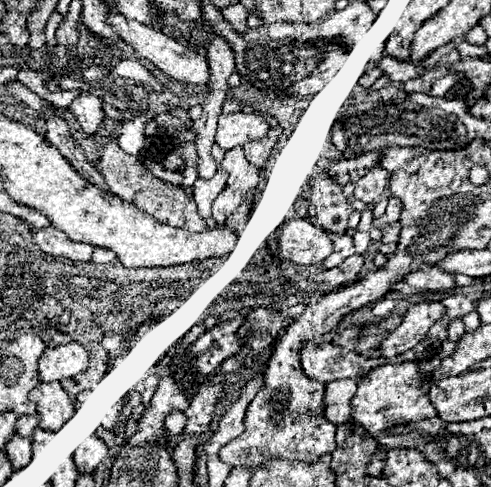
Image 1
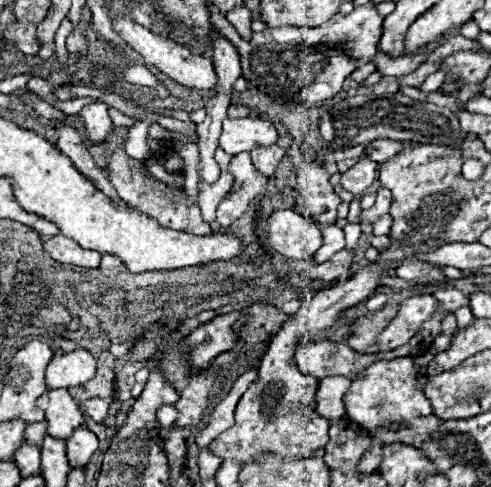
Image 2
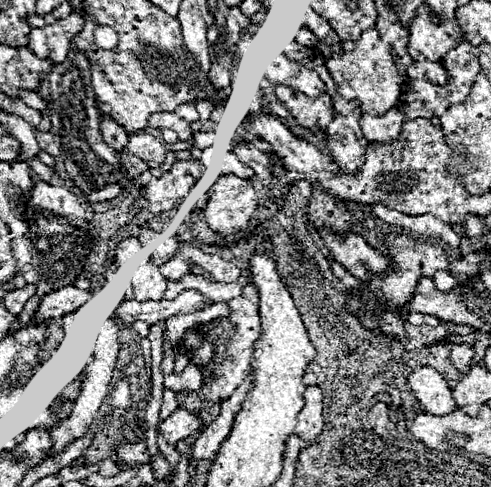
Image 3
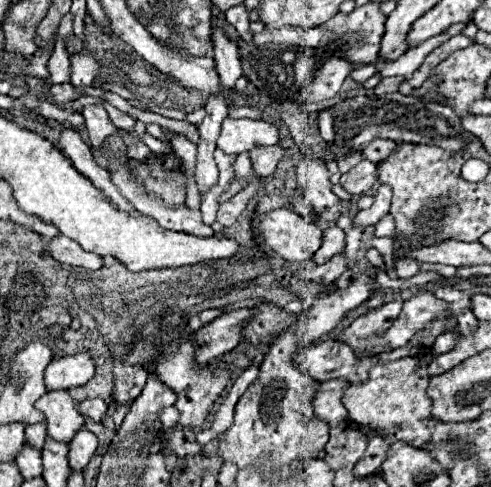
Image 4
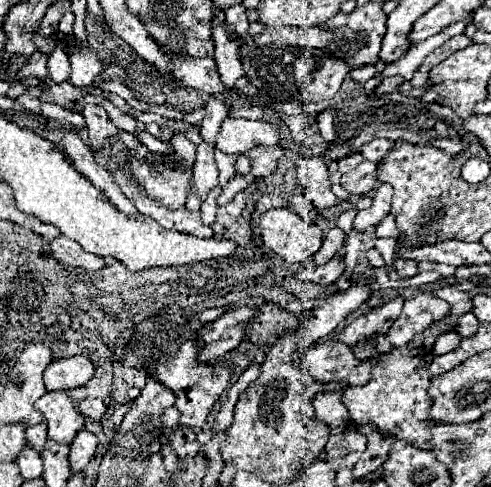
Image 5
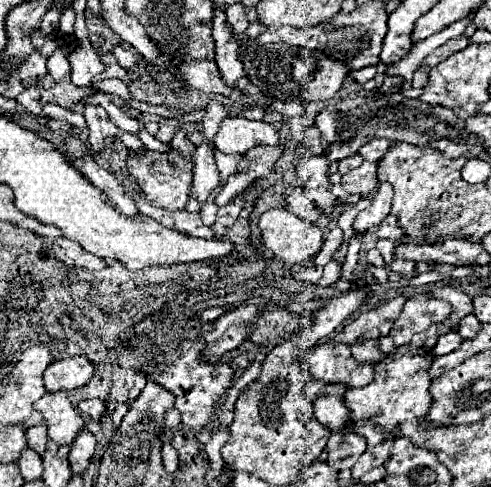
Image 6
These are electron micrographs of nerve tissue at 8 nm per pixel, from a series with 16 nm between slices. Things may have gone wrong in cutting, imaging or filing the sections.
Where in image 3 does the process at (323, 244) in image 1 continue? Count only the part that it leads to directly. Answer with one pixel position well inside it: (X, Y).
(232, 202)

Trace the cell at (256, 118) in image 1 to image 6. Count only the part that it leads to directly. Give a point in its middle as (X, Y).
(234, 136)

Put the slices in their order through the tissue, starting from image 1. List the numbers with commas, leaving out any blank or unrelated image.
1, 2, 3, 4, 5, 6

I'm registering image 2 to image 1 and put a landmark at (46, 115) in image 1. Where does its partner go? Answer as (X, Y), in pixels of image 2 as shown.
(56, 123)

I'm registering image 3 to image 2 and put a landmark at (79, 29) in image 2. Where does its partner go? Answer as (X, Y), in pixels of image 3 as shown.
(92, 467)

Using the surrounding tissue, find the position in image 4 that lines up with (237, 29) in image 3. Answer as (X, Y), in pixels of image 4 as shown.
(447, 299)

